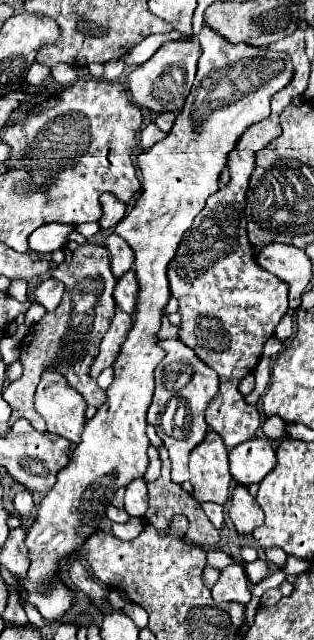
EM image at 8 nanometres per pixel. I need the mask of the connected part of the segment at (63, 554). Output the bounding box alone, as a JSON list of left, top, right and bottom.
[16,26,294,622]

